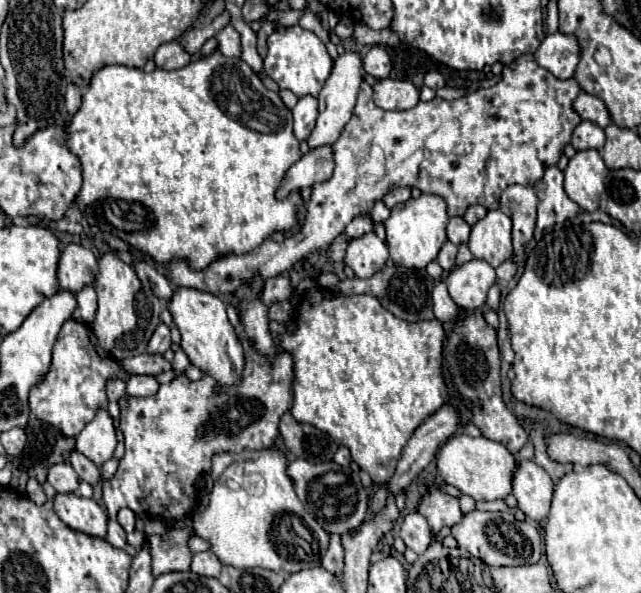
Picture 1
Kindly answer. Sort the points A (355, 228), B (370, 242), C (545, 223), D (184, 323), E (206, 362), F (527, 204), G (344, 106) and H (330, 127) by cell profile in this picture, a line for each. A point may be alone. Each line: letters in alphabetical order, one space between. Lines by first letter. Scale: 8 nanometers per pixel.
A
B
C
D E
F
G H

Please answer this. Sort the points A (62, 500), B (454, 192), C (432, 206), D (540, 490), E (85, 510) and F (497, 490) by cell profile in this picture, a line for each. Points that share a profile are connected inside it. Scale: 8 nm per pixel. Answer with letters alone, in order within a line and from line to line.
A E
B
C
D
F

